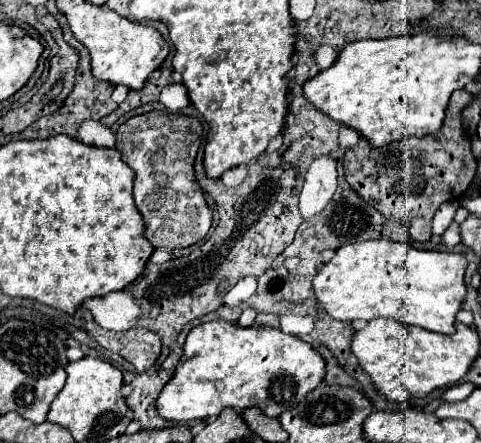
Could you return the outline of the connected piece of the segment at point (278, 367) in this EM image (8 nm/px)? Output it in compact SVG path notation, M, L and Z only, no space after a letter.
M214 320L204 322L190 330L186 344L184 344L184 356L176 368L174 378L164 386L164 390L158 396L158 410L160 416L166 420L208 420L216 418L224 408L236 408L238 412L260 406L264 414L278 418L282 412L288 412L298 406L300 400L306 398L310 390L314 390L320 382L324 382L326 374L326 362L308 342L284 334L278 328L270 326L248 326L242 328L236 322L226 320Z

